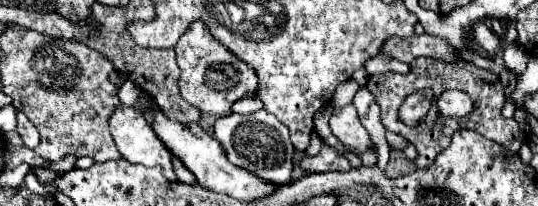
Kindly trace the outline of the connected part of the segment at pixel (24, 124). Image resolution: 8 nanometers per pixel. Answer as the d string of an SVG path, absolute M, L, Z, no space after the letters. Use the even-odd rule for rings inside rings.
M18 112L16 118L18 118L16 132L22 136L22 140L24 140L24 144L26 144L28 148L35 148L40 142L40 134L37 128L22 112Z

